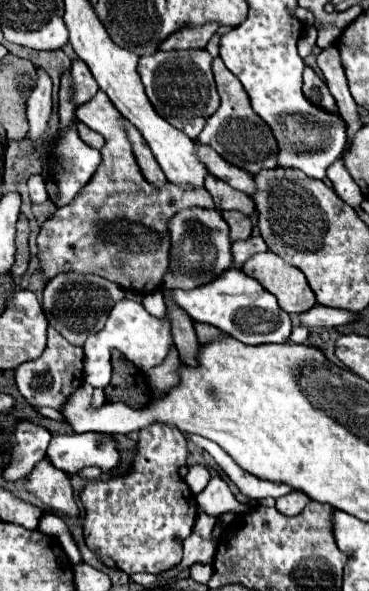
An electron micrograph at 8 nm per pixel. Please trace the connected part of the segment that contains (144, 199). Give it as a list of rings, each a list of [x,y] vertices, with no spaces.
[[[98,91],[90,101],[82,103],[76,109],[76,117],[92,131],[98,131],[106,145],[100,149],[102,161],[88,185],[80,189],[70,205],[56,209],[40,229],[38,259],[42,275],[48,281],[50,277],[66,271],[94,273],[118,283],[124,291],[140,295],[154,293],[162,289],[162,277],[170,263],[170,217],[188,207],[216,209],[216,205],[204,187],[190,189],[190,193],[186,193],[184,189],[178,189],[178,185],[170,185],[166,181],[166,175],[144,137],[128,121],[122,121],[122,115],[108,101],[104,91]]]

